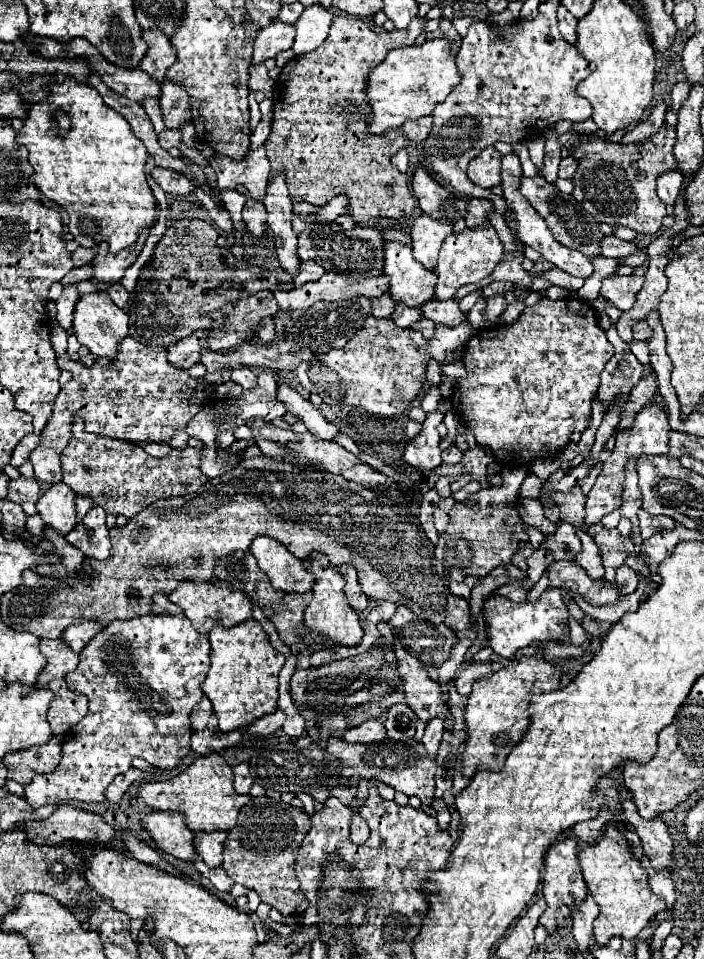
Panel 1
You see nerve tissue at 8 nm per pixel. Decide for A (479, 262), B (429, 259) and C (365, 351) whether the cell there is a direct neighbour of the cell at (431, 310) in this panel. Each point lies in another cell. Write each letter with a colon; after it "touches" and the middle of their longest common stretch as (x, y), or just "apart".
A: touches (443, 300)
B: apart
C: touches (449, 326)

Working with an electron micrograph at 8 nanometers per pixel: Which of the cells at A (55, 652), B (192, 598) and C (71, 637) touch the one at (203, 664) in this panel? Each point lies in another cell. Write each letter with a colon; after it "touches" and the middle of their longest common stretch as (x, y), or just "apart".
A: touches (75, 668)
B: touches (193, 626)
C: touches (90, 641)

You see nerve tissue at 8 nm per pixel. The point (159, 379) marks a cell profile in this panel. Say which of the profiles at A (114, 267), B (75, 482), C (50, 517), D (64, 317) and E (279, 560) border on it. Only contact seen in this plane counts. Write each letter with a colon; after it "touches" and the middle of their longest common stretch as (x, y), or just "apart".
A: apart
B: touches (88, 432)
C: touches (53, 483)
D: apart
E: apart

